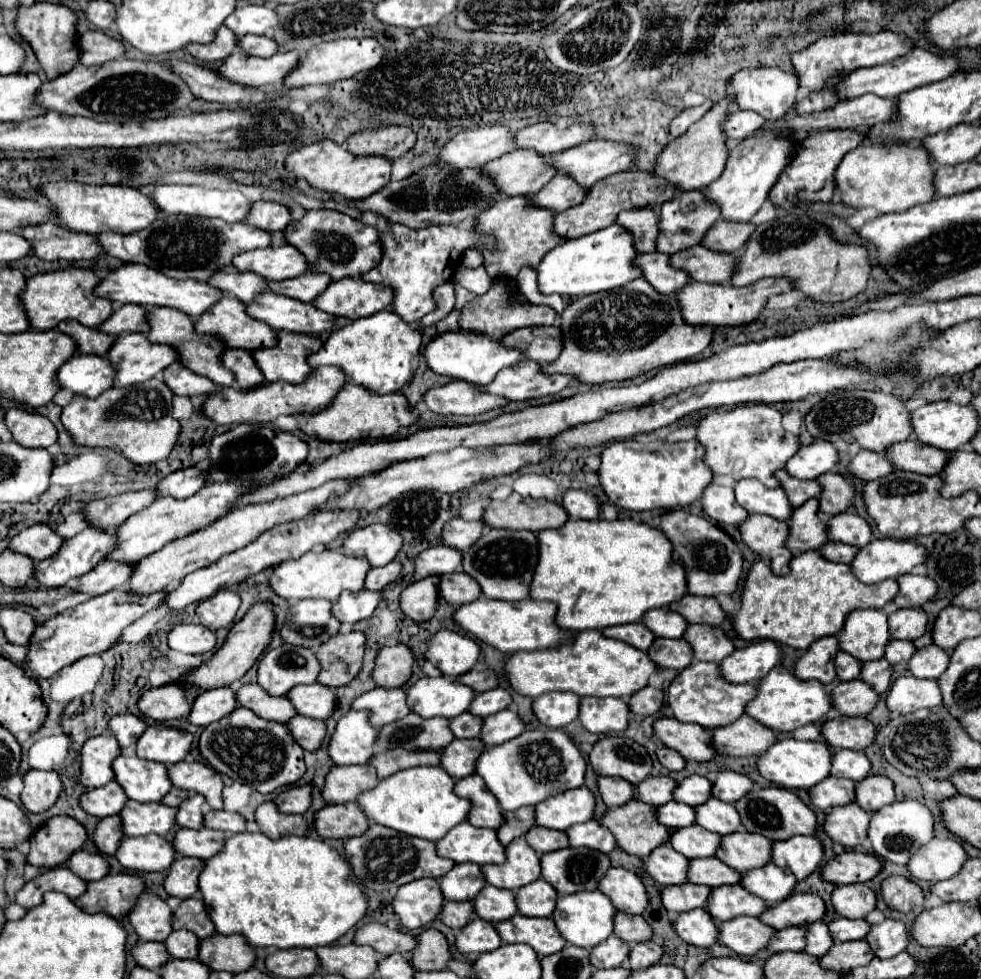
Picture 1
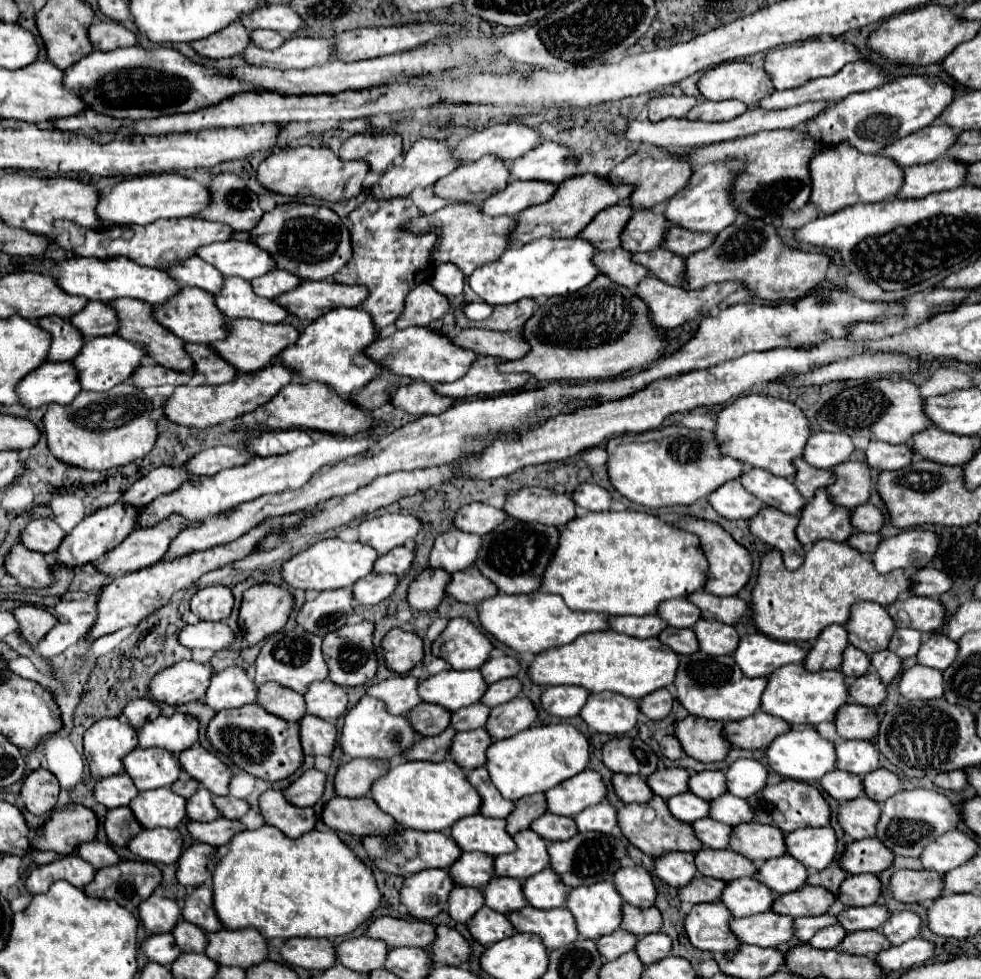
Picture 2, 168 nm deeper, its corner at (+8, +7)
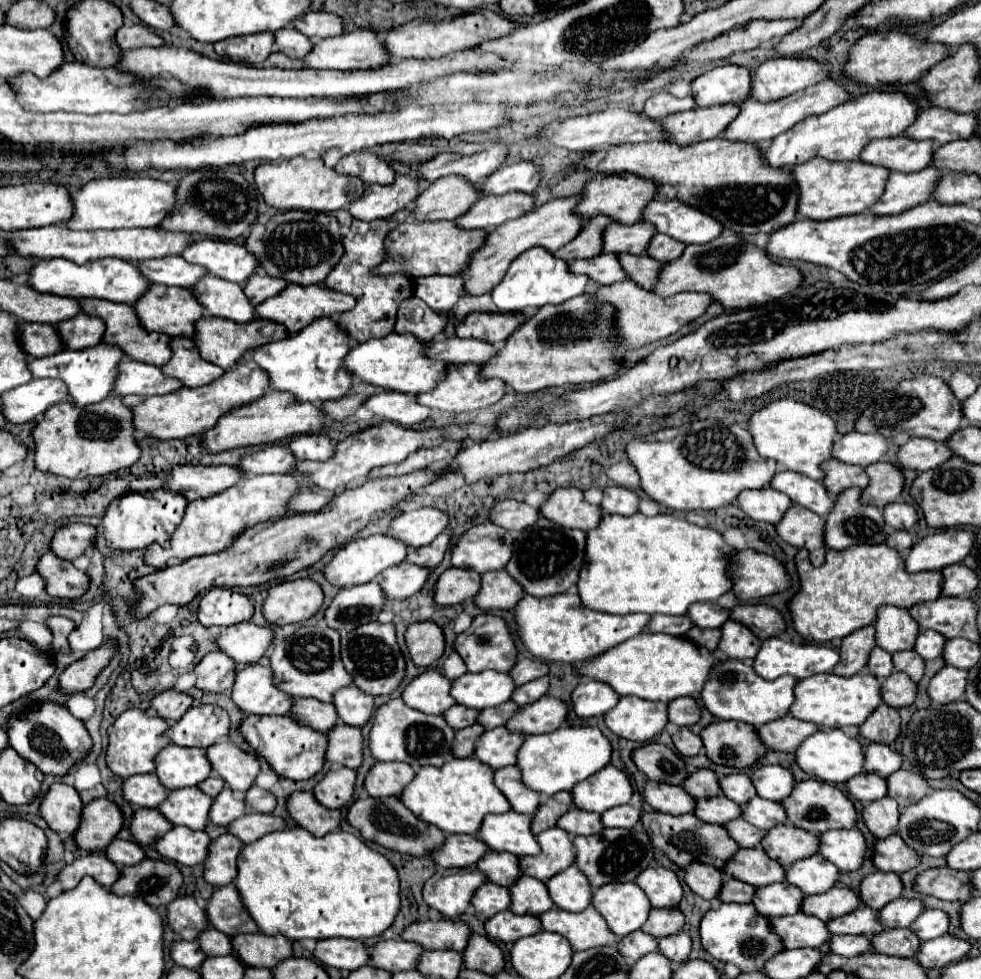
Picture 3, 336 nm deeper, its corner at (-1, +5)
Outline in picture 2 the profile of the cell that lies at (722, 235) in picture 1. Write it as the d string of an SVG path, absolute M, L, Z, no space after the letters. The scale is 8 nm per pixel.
M670 227L662 247L676 255L688 257L692 255L692 251L700 251L700 247L708 247L712 239L716 239L716 235L696 235L696 231L684 231L684 227Z

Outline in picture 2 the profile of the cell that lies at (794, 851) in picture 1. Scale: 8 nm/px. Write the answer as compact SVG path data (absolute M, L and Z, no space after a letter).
M832 827L800 829L784 835L786 853L804 863L810 871L820 871L836 855L836 835Z

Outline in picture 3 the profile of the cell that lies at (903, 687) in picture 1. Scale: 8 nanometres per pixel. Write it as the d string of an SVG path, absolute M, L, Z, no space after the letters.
M943 667L929 683L929 697L935 703L953 703L965 697L965 669Z

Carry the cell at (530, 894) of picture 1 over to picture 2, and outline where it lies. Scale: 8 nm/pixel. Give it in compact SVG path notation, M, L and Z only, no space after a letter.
M546 867L544 871L532 875L532 879L524 881L522 893L528 905L536 909L554 909L564 905L568 887L558 879L556 873L552 873L552 869Z

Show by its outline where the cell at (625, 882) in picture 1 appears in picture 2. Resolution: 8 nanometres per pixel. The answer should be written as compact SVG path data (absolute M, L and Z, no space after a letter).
M622 867L614 875L614 887L626 903L636 907L650 907L656 897L652 877L642 867Z

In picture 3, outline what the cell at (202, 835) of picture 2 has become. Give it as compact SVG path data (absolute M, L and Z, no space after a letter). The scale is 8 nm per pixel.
M247 813L243 817L239 817L237 821L233 821L229 825L229 833L237 835L243 843L253 843L259 837L285 829L287 823L283 817L275 817L275 815L265 815L265 813Z

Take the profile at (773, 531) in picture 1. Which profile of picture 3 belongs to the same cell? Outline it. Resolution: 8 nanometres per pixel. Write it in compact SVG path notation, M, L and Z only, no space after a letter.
M793 505L785 513L781 523L777 525L777 533L789 545L799 547L799 549L807 549L811 553L813 565L825 563L825 553L827 553L825 519L819 517L817 513L801 507L801 505Z

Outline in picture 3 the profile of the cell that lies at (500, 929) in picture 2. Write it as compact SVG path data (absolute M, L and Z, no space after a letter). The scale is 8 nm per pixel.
M501 911L485 923L487 935L495 941L515 943L525 935L535 935L541 931L541 921L535 915L515 915L513 911Z

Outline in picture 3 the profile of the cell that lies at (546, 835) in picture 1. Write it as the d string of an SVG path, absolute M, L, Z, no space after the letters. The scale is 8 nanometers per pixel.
M571 809L557 821L557 827L569 831L571 835L595 835L595 833L601 833L603 829L601 813Z

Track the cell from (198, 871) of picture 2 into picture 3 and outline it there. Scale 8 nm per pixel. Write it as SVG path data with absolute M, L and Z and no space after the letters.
M225 833L213 841L209 847L209 857L205 861L205 881L223 887L233 883L237 877L237 855L241 851L241 839L233 833Z

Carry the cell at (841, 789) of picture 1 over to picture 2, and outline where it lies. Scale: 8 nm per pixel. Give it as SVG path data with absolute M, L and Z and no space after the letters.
M830 771L828 775L824 775L824 779L820 779L820 785L824 787L824 791L838 799L838 801L848 801L848 799L856 799L862 793L862 779L846 773L846 771Z

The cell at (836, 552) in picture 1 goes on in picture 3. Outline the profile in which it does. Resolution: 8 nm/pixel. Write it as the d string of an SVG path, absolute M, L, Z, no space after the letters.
M897 531L887 537L887 545L897 549L903 557L909 553L913 543L915 543L915 533L911 533L911 531Z

